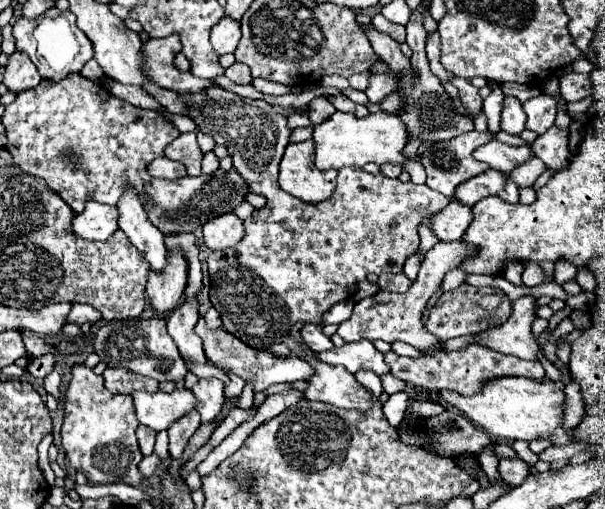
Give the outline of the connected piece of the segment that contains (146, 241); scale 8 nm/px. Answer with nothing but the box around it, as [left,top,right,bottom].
[117,187,167,271]

